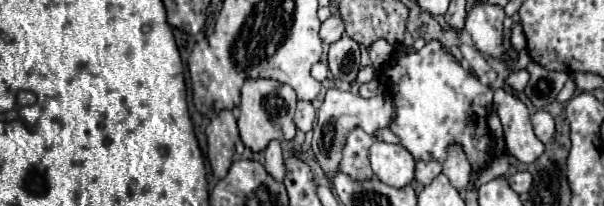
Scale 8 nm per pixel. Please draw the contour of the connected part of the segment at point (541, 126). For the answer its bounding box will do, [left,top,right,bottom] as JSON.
[532,111,554,143]

